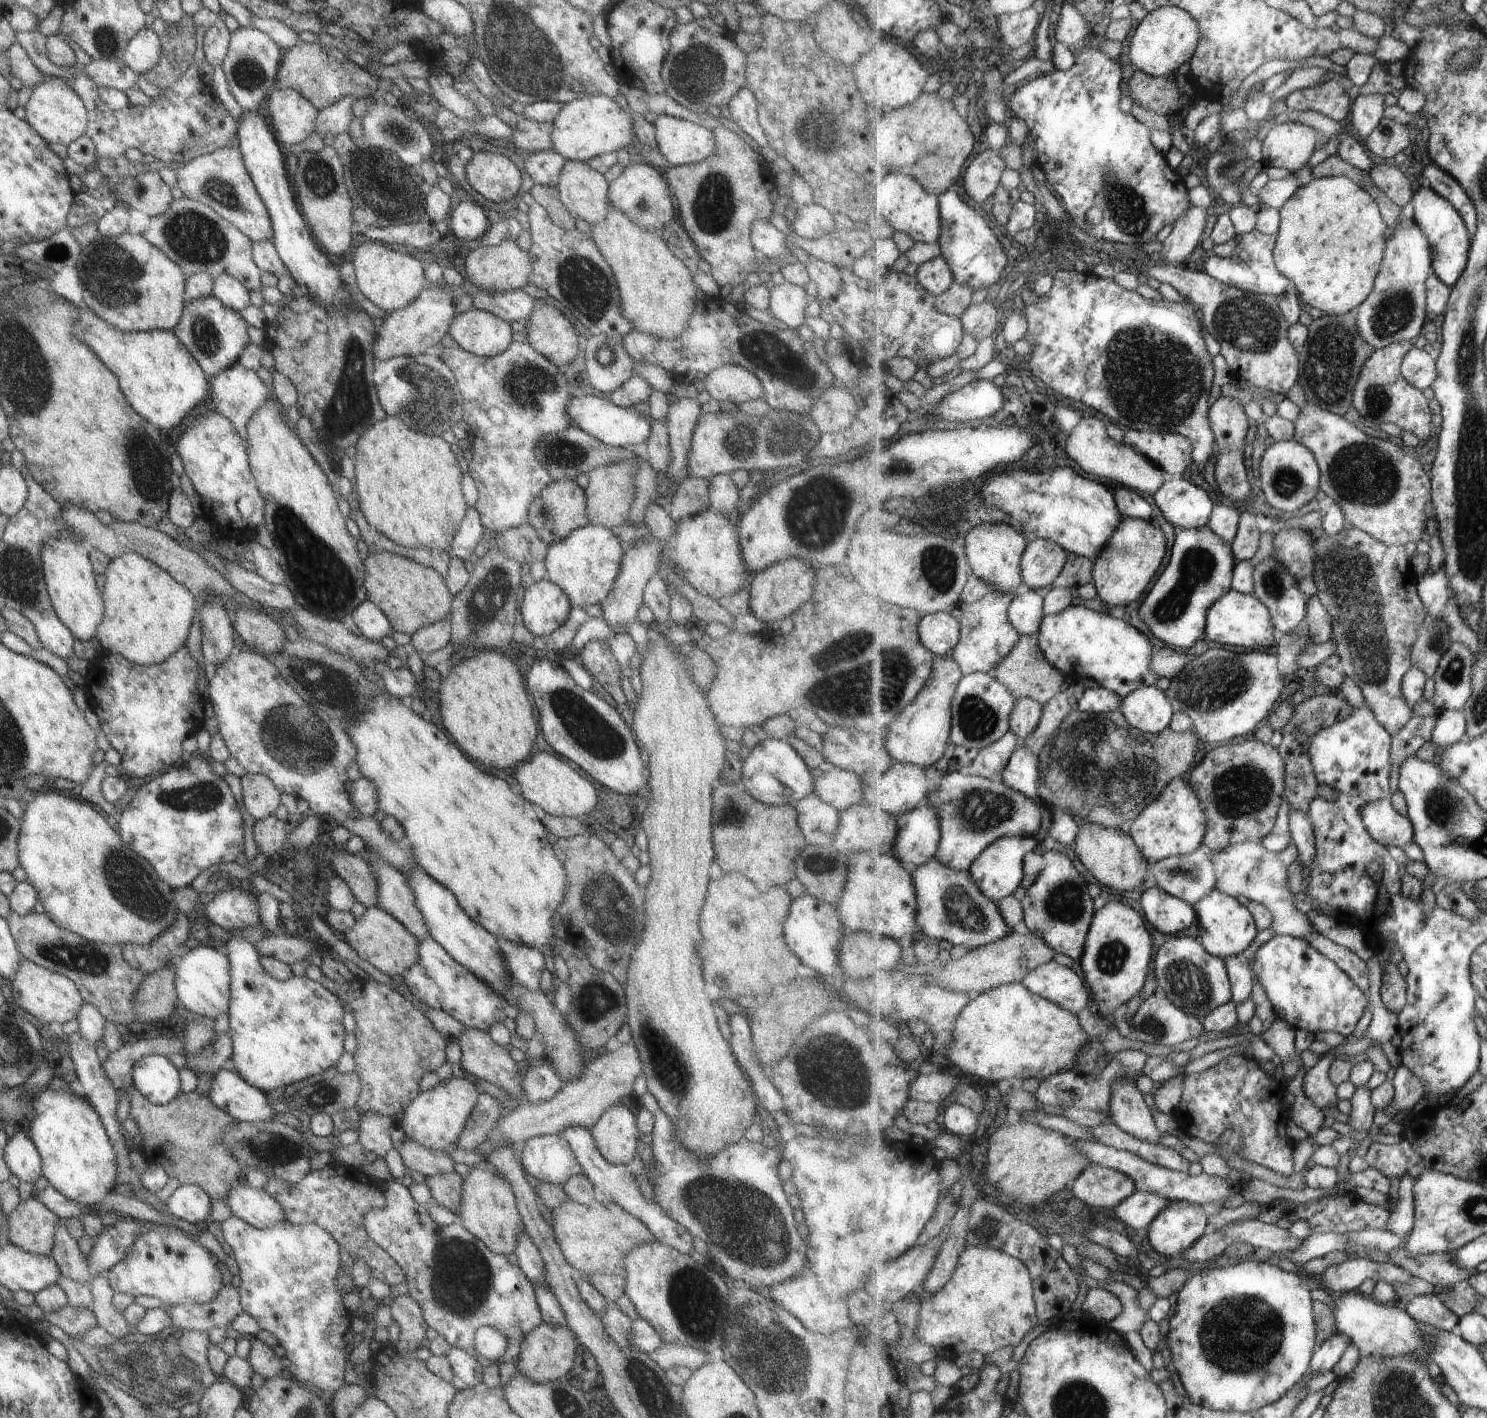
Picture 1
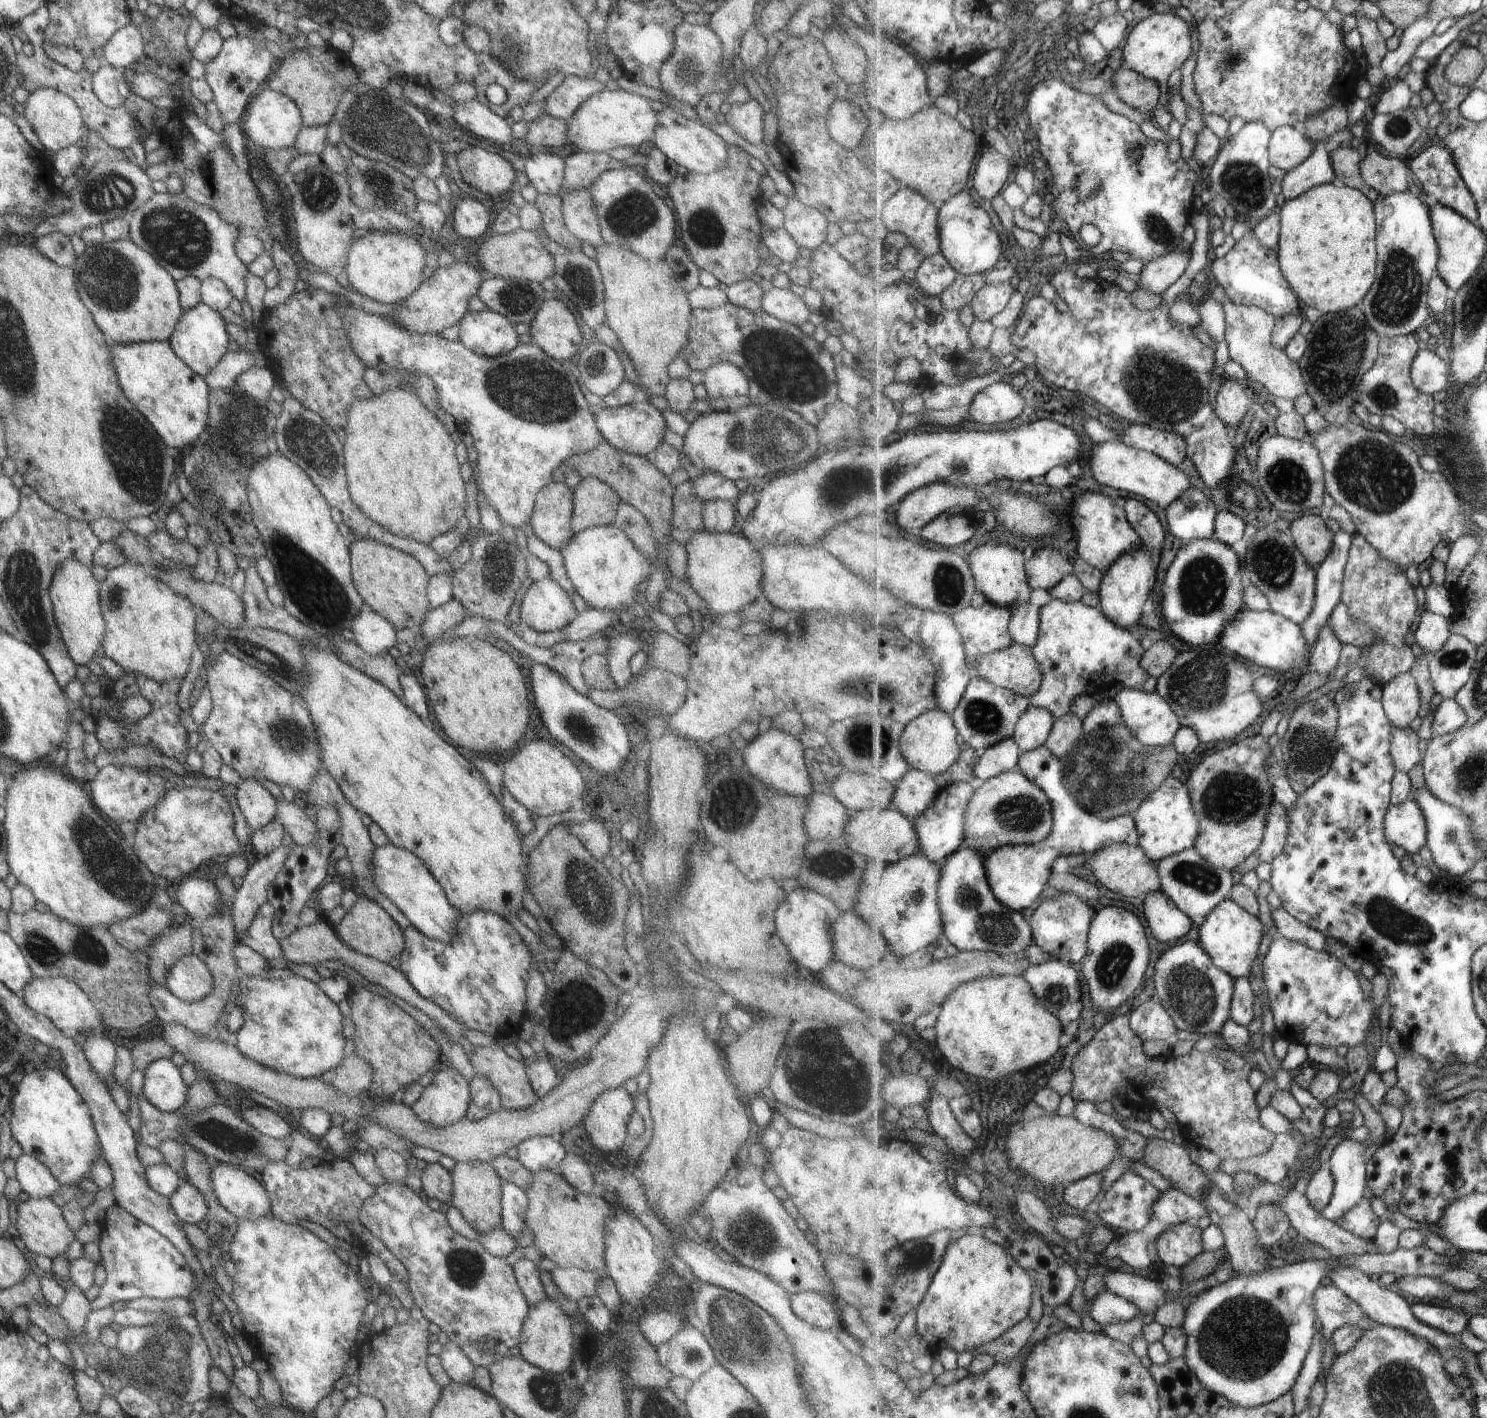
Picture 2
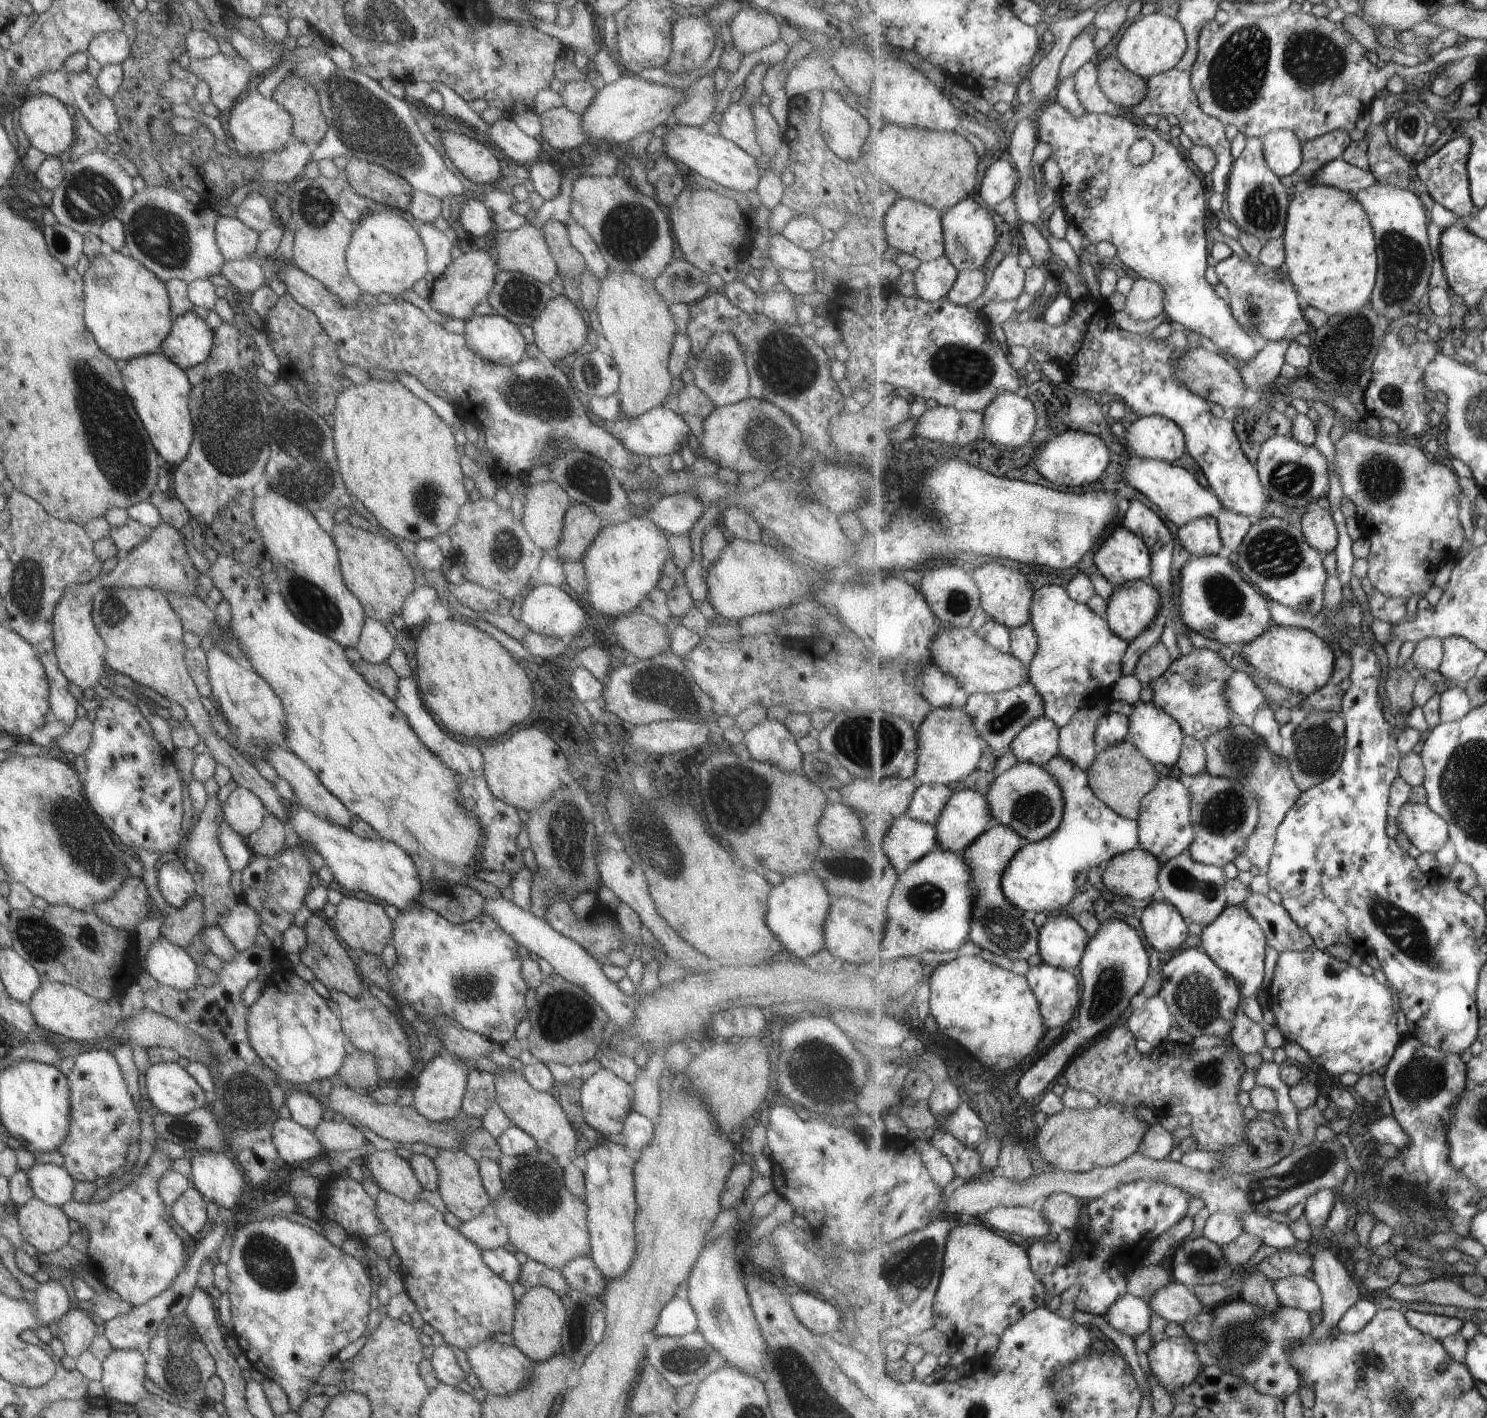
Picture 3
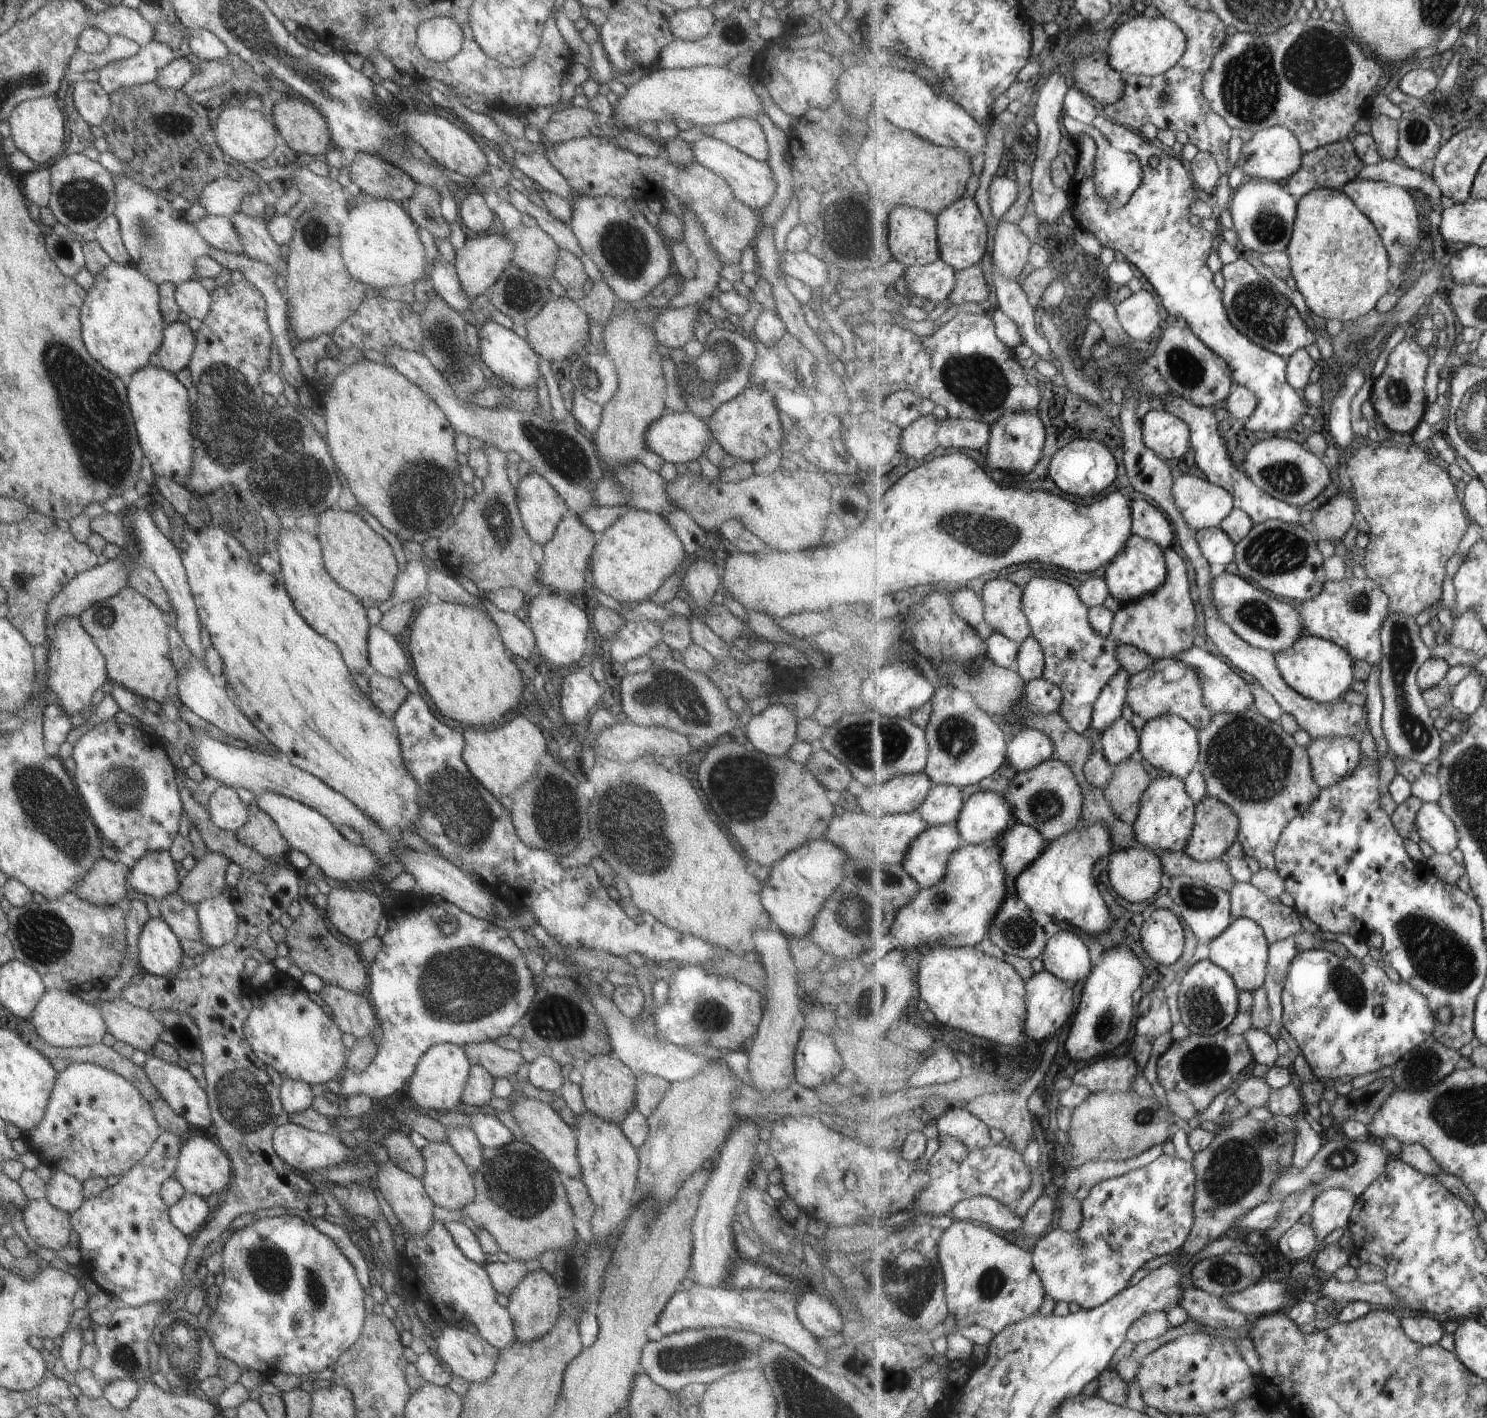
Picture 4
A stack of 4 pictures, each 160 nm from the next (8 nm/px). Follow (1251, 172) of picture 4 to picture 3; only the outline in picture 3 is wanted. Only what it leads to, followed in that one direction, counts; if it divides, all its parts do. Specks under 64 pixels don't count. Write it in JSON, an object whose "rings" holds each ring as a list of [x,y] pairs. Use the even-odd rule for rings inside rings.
{"rings":[[[1289,129],[1265,134],[1265,158],[1268,165],[1281,177],[1292,175],[1304,157],[1302,140]]]}

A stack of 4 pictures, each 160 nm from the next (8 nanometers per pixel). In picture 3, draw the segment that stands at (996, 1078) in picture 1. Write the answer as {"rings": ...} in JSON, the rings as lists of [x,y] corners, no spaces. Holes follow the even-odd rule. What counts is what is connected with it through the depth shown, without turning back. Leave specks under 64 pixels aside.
{"rings":[[[968,955],[935,966],[929,984],[930,1020],[935,1022],[945,1036],[966,1049],[982,1066],[987,1066],[987,1070],[1005,1072],[1009,1068],[1015,1068],[1042,1046],[1049,1028],[1044,1014],[1040,1011],[1040,1002],[1026,976],[991,964],[981,956]]]}

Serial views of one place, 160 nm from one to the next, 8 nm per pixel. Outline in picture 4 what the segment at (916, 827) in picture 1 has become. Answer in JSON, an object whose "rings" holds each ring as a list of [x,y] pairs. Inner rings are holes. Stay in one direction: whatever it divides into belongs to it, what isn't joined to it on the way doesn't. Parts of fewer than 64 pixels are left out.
{"rings":[[[977,792],[969,797],[957,820],[966,844],[986,845],[998,841],[1017,824],[1009,798],[996,792]]]}

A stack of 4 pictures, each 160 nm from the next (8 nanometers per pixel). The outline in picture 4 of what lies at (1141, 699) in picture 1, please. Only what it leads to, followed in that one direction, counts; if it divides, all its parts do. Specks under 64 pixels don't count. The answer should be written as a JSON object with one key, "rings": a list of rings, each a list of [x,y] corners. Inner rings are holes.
{"rings":[[[1161,716],[1146,722],[1143,732],[1140,732],[1141,750],[1139,757],[1145,759],[1153,767],[1187,779],[1198,766],[1201,756],[1200,731],[1189,723],[1189,720],[1179,716]]]}

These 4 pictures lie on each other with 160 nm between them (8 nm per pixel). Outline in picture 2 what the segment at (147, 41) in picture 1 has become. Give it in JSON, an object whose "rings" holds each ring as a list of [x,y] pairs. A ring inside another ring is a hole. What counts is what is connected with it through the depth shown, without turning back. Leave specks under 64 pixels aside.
{"rings":[[[133,24],[122,26],[113,33],[101,51],[101,63],[113,68],[130,65],[144,53],[144,40],[140,30]]]}

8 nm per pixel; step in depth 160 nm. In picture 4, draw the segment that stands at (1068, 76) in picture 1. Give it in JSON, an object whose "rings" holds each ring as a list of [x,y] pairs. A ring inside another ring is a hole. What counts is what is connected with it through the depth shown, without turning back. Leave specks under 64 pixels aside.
{"rings":[[[1103,113],[1093,125],[1115,149],[1135,154],[1141,160],[1143,184],[1121,208],[1104,203],[1095,182],[1098,152],[1095,142],[1091,136],[1073,138],[1079,146],[1079,162],[1070,180],[1068,196],[1075,226],[1088,231],[1103,247],[1111,248],[1137,267],[1153,286],[1167,313],[1175,318],[1185,318],[1191,330],[1209,349],[1229,364],[1234,382],[1239,386],[1247,386],[1257,394],[1257,410],[1245,422],[1249,430],[1273,433],[1294,428],[1295,423],[1307,415],[1311,404],[1307,402],[1304,391],[1295,390],[1288,382],[1288,359],[1255,344],[1229,320],[1222,291],[1215,286],[1214,274],[1207,267],[1207,258],[1213,252],[1213,238],[1218,233],[1189,222],[1189,218],[1192,218],[1191,206],[1199,200],[1192,173],[1183,166],[1177,155],[1158,143],[1149,142],[1137,131],[1111,122]]]}

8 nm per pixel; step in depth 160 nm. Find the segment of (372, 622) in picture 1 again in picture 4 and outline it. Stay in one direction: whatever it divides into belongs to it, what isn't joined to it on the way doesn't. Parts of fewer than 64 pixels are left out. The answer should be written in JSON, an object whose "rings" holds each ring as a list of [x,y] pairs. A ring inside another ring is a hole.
{"rings":[[[378,625],[370,626],[365,640],[367,648],[367,662],[372,672],[377,672],[385,678],[395,678],[402,674],[409,674],[409,664],[404,656],[404,651],[397,644],[396,638],[390,636],[385,630]]]}

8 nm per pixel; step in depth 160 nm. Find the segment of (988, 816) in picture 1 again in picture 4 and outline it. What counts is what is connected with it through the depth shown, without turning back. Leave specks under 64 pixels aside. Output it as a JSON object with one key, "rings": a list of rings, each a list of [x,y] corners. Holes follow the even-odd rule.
{"rings":[[[1047,760],[1027,772],[1016,773],[1004,796],[1009,798],[1017,822],[1039,830],[1047,840],[1057,840],[1082,825],[1085,806],[1083,786],[1077,782],[1071,766],[1061,760]]]}

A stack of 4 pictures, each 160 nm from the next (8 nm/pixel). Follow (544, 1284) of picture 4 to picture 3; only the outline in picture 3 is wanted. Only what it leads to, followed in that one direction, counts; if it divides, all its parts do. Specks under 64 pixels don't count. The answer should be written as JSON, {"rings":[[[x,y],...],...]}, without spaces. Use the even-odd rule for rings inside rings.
{"rings":[[[542,1286],[530,1288],[516,1301],[511,1336],[517,1350],[530,1361],[546,1361],[560,1350],[562,1326],[564,1325],[564,1308],[560,1297],[552,1290]]]}

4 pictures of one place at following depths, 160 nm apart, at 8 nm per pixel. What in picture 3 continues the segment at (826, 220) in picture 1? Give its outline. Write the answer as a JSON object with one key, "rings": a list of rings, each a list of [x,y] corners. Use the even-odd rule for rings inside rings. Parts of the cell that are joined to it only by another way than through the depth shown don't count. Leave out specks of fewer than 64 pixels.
{"rings":[[[793,214],[783,226],[780,235],[791,244],[811,252],[821,244],[824,230],[813,217]]]}

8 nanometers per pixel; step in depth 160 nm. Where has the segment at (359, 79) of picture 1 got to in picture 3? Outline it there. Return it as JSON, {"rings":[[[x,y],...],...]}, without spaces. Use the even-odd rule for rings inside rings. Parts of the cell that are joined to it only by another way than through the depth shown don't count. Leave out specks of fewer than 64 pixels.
{"rings":[[[290,74],[277,83],[270,96],[292,118],[291,139],[318,143],[327,130],[317,91],[302,78]]]}

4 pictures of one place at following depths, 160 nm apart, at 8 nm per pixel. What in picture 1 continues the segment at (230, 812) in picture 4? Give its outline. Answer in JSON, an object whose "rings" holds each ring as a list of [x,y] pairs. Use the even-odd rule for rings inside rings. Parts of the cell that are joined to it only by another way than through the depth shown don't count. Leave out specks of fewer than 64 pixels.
{"rings":[[[246,773],[239,778],[241,782],[241,802],[245,812],[255,821],[263,820],[280,805],[280,794],[273,784],[257,773]]]}

